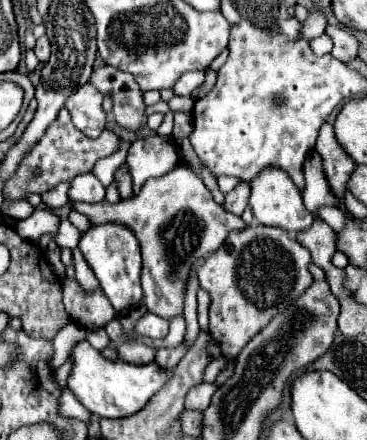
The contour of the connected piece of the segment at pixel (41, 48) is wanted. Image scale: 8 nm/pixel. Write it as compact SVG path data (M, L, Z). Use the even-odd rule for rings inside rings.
M42 36L36 40L36 48L34 48L36 56L40 62L46 62L50 56L50 44L48 44L48 36Z

